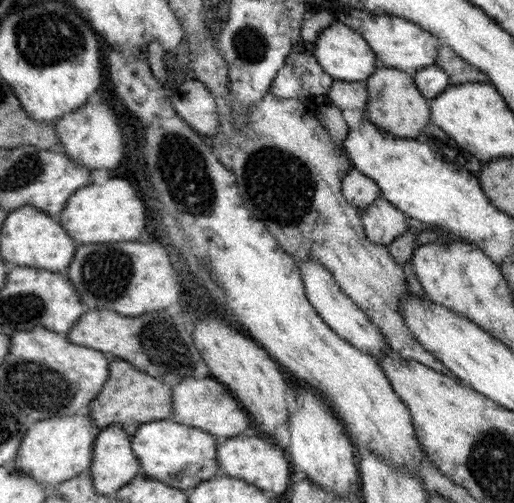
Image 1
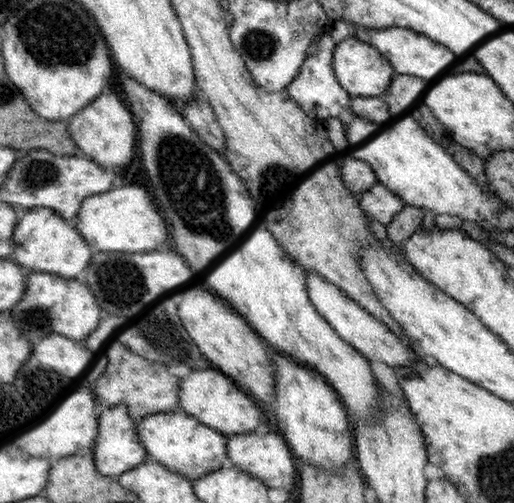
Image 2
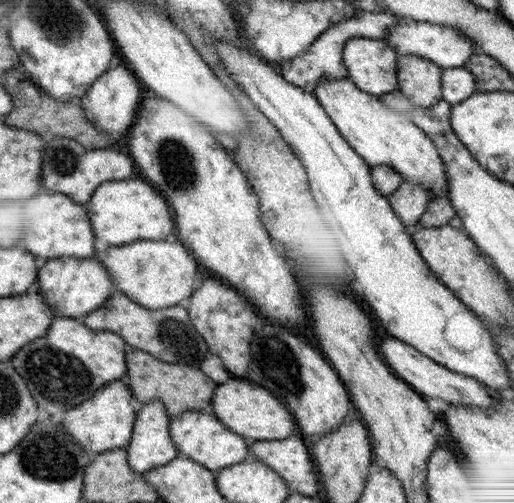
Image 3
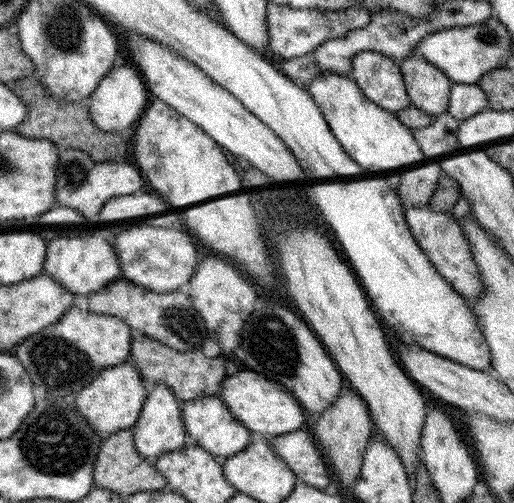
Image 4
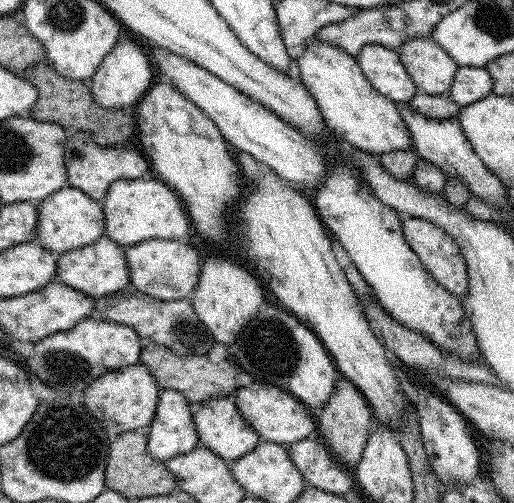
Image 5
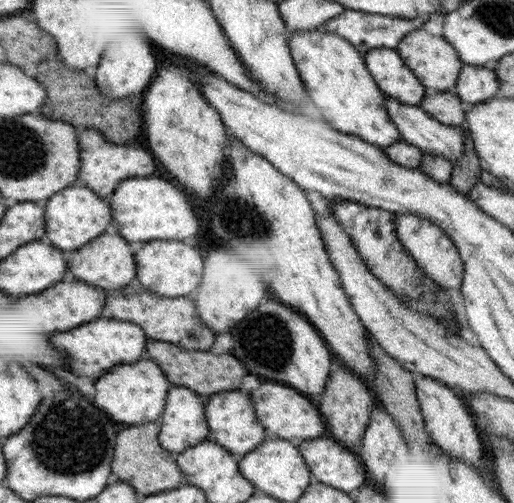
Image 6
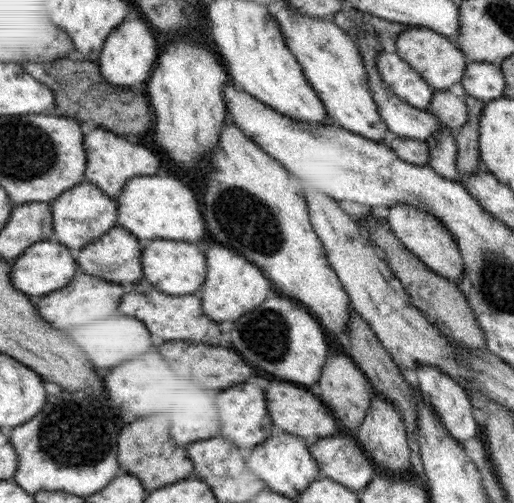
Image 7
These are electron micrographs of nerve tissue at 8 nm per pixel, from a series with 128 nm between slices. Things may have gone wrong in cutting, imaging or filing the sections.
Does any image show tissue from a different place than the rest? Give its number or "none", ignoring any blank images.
none

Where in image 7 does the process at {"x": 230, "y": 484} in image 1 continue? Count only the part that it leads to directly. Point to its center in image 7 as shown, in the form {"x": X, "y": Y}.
{"x": 285, "y": 462}

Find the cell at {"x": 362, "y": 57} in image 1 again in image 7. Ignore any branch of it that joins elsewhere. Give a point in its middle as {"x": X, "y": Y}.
{"x": 396, "y": 72}

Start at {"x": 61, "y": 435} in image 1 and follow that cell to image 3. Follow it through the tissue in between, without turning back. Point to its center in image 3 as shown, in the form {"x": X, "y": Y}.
{"x": 106, "y": 423}

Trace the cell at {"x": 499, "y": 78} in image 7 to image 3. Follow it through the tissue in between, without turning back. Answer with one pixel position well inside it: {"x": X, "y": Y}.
{"x": 458, "y": 84}

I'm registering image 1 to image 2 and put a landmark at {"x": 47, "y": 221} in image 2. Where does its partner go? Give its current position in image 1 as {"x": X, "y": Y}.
{"x": 41, "y": 213}

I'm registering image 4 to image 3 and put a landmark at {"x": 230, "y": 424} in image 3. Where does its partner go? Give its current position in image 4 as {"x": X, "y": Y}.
{"x": 229, "y": 415}

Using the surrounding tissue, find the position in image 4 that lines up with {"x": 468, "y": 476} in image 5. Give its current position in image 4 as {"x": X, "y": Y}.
{"x": 467, "y": 470}

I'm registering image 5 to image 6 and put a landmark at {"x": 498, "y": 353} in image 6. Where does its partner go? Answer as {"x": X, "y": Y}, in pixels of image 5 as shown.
{"x": 498, "y": 353}

